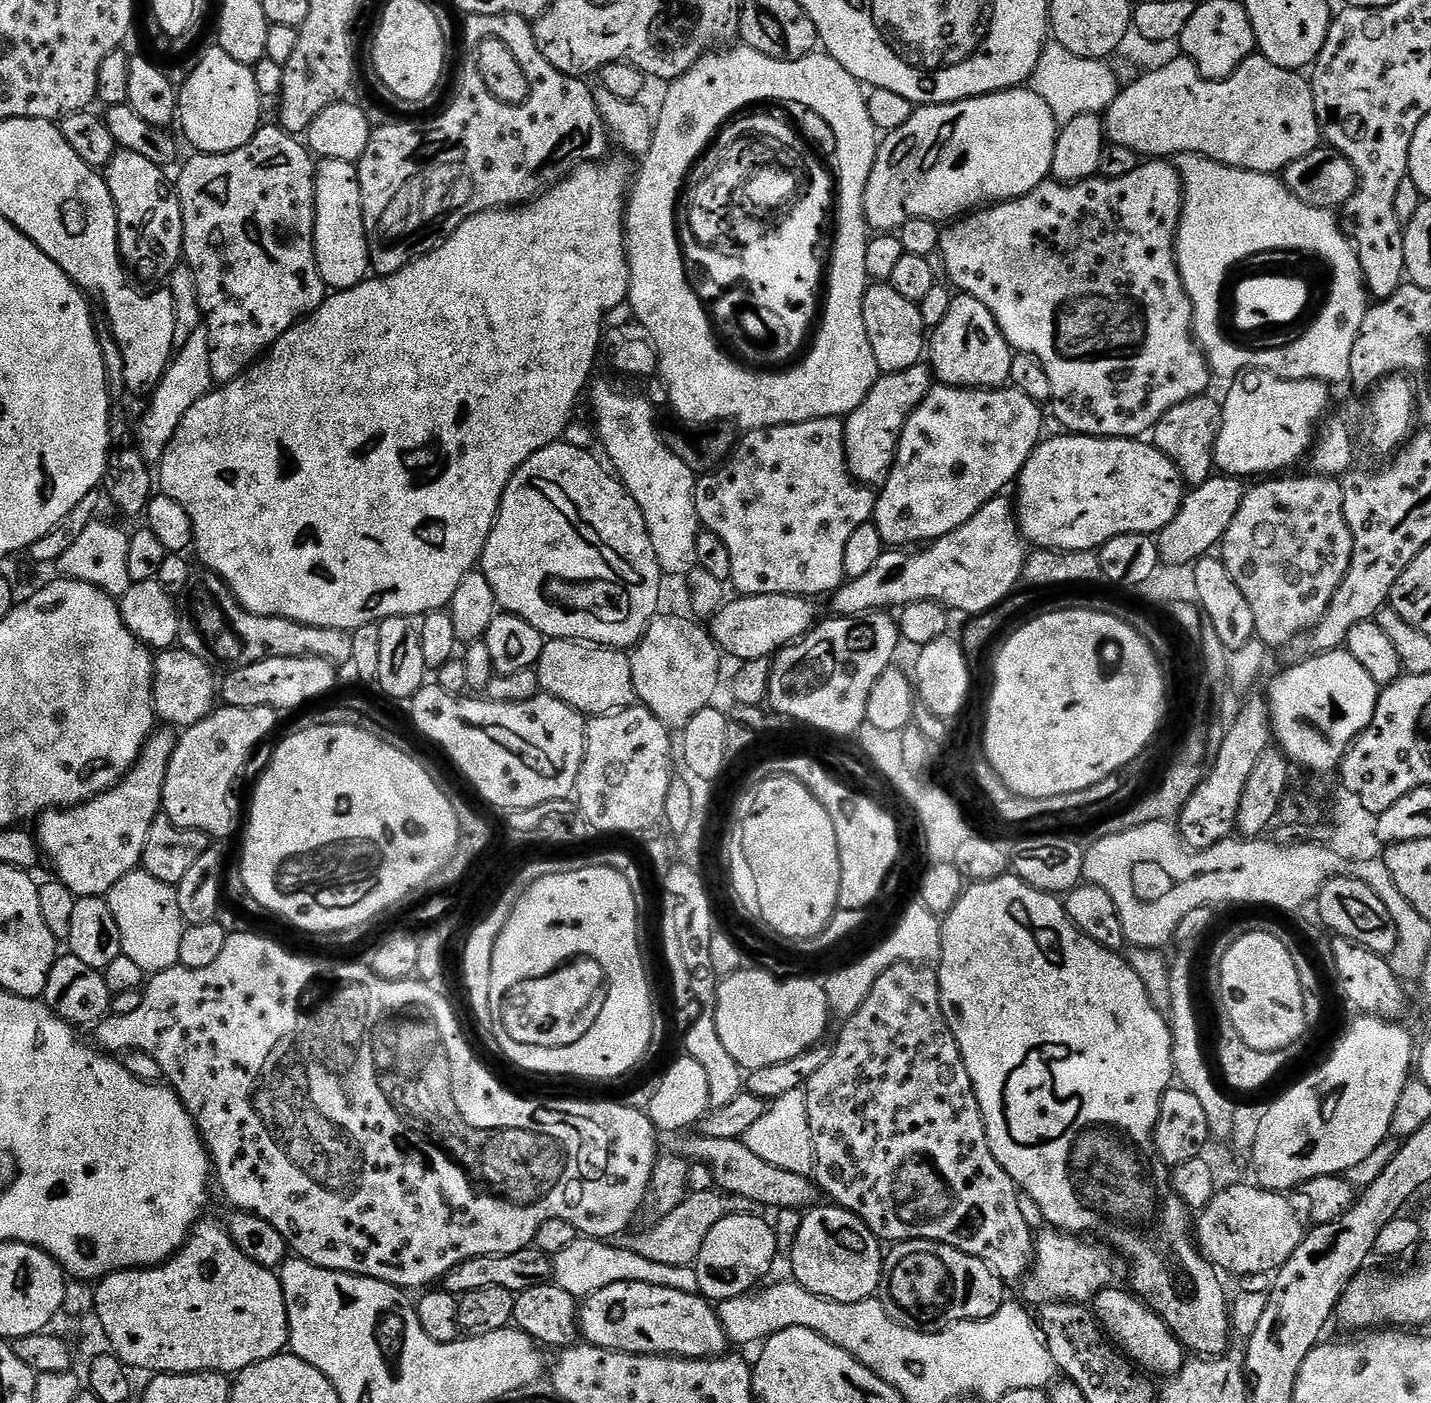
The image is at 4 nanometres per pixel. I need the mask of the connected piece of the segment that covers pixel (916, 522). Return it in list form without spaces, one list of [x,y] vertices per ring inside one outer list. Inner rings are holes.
[[[937,383],[933,386],[926,394],[926,398],[922,398],[920,405],[909,414],[908,421],[902,430],[900,441],[898,442],[896,461],[892,463],[888,481],[879,489],[876,498],[874,523],[878,534],[882,534],[885,545],[920,546],[925,542],[942,538],[946,534],[958,530],[958,526],[970,522],[970,518],[974,518],[974,514],[978,514],[978,510],[986,501],[1001,495],[1005,491],[1004,487],[1011,480],[1013,483],[1019,477],[1021,470],[1024,469],[1025,462],[1030,458],[1030,454],[1036,449],[1037,444],[1042,439],[1040,431],[1044,428],[1044,416],[1040,412],[1043,412],[1041,405],[1036,404],[1032,398],[1026,398],[1026,394],[1022,394],[1022,390],[1011,386],[998,388],[952,388],[949,384],[942,383]]]

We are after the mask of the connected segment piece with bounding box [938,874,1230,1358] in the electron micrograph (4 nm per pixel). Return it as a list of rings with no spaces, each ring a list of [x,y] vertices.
[[[1005,874],[997,878],[997,880],[981,880],[972,882],[965,887],[964,892],[960,895],[960,901],[952,907],[952,911],[943,917],[942,927],[940,929],[940,955],[938,957],[938,975],[940,977],[940,1001],[942,1002],[942,1010],[948,1017],[948,1027],[952,1029],[952,1033],[956,1035],[956,1041],[960,1047],[960,1053],[964,1059],[966,1070],[970,1074],[970,1082],[974,1094],[978,1098],[978,1106],[982,1110],[982,1118],[986,1126],[986,1134],[990,1142],[990,1150],[994,1154],[994,1158],[998,1162],[998,1166],[1002,1166],[1002,1170],[1006,1170],[1006,1174],[1010,1174],[1010,1178],[1018,1185],[1025,1195],[1034,1198],[1034,1202],[1038,1202],[1038,1210],[1042,1210],[1045,1221],[1052,1225],[1055,1229],[1062,1232],[1071,1232],[1073,1234],[1092,1234],[1088,1232],[1097,1232],[1100,1236],[1108,1236],[1107,1243],[1111,1245],[1117,1253],[1128,1259],[1128,1264],[1132,1267],[1132,1285],[1131,1291],[1139,1296],[1152,1311],[1156,1312],[1161,1318],[1166,1327],[1169,1328],[1177,1340],[1184,1345],[1189,1353],[1199,1354],[1204,1358],[1216,1358],[1221,1355],[1220,1352],[1228,1344],[1228,1334],[1230,1335],[1230,1300],[1229,1297],[1224,1297],[1224,1288],[1220,1285],[1221,1277],[1218,1275],[1217,1269],[1214,1267],[1211,1260],[1200,1251],[1193,1233],[1190,1231],[1190,1209],[1185,1204],[1184,1199],[1172,1189],[1172,1178],[1170,1175],[1169,1165],[1165,1164],[1163,1158],[1158,1154],[1156,1149],[1156,1123],[1160,1117],[1160,1107],[1162,1106],[1162,1098],[1168,1092],[1169,1088],[1174,1084],[1174,1069],[1172,1066],[1172,1029],[1169,1021],[1166,1019],[1165,1013],[1159,1012],[1154,1008],[1154,1002],[1147,986],[1144,985],[1139,973],[1129,964],[1129,961],[1124,956],[1120,957],[1119,951],[1111,948],[1104,948],[1098,942],[1094,942],[1086,933],[1081,932],[1076,927],[1076,923],[1068,916],[1068,909],[1063,903],[1060,904],[1055,895],[1050,892],[1039,892],[1038,889],[1032,888],[1025,880],[1020,879],[1015,874]]]

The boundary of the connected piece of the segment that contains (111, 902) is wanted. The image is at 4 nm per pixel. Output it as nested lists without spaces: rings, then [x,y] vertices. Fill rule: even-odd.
[[[137,870],[119,880],[106,899],[110,914],[114,914],[114,922],[118,922],[123,956],[131,958],[137,966],[142,966],[145,974],[165,972],[167,968],[179,965],[178,946],[182,946],[186,921],[178,906],[173,885],[158,882],[158,878],[148,872]]]

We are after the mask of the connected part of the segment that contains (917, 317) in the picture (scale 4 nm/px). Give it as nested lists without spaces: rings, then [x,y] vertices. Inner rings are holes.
[[[876,282],[866,290],[862,302],[862,314],[866,322],[866,334],[870,338],[870,350],[874,350],[874,362],[878,362],[881,373],[901,372],[921,363],[926,352],[926,329],[917,301],[902,298],[902,294],[898,294],[898,290],[894,290],[887,282]]]

